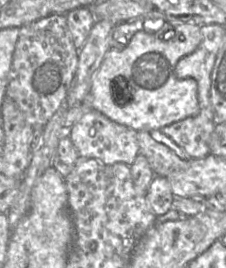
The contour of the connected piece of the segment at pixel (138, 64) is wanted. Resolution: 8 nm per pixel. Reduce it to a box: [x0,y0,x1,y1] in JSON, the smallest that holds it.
[64,21,202,132]

